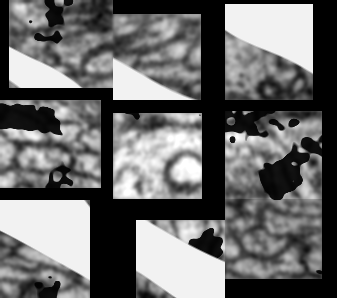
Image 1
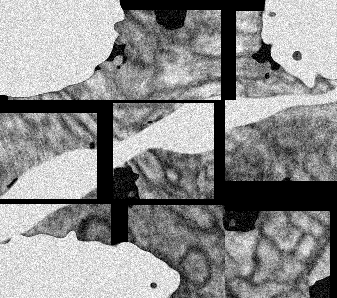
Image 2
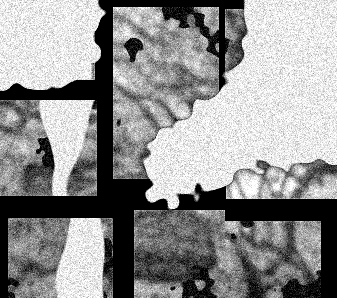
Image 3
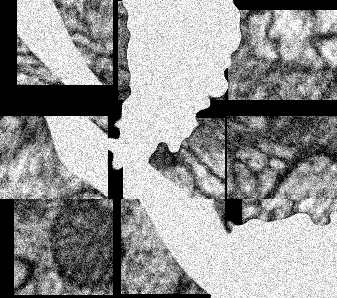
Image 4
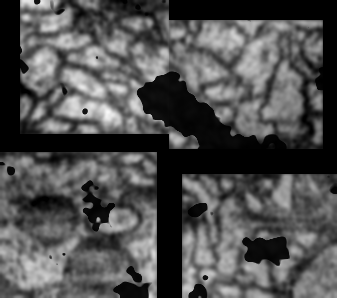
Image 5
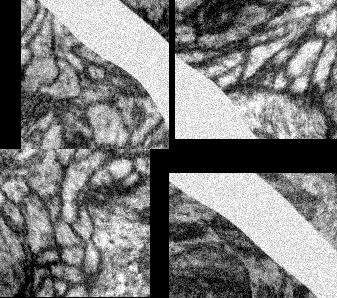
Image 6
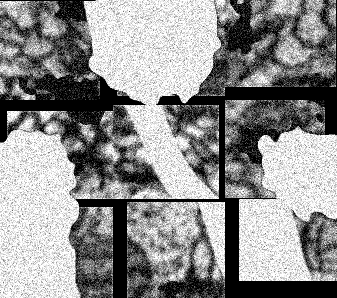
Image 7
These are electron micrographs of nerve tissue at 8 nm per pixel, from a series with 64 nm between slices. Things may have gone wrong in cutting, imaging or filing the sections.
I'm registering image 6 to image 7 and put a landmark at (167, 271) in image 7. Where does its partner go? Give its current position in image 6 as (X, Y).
(125, 264)

